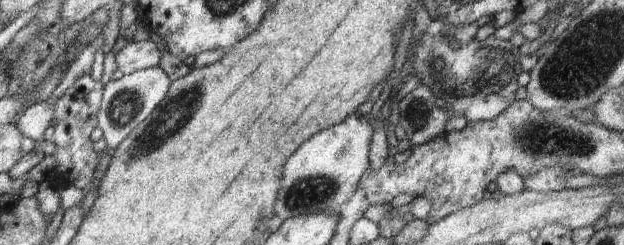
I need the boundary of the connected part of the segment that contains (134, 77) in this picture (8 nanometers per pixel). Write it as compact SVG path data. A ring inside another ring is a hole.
M152 67L140 69L123 75L120 79L111 80L103 86L103 96L97 114L97 126L103 132L107 143L106 150L116 150L117 146L158 108L158 104L166 98L171 85L170 78L162 68Z

